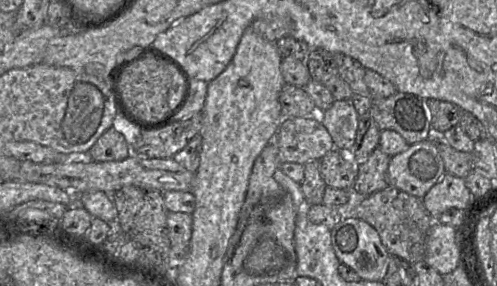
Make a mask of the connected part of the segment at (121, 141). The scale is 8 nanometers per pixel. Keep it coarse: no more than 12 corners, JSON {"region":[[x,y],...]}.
{"region":[[106,130],[88,151],[92,161],[121,161],[132,150],[122,133]]}

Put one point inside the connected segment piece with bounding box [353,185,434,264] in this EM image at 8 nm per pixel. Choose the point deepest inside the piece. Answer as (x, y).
(402, 221)

